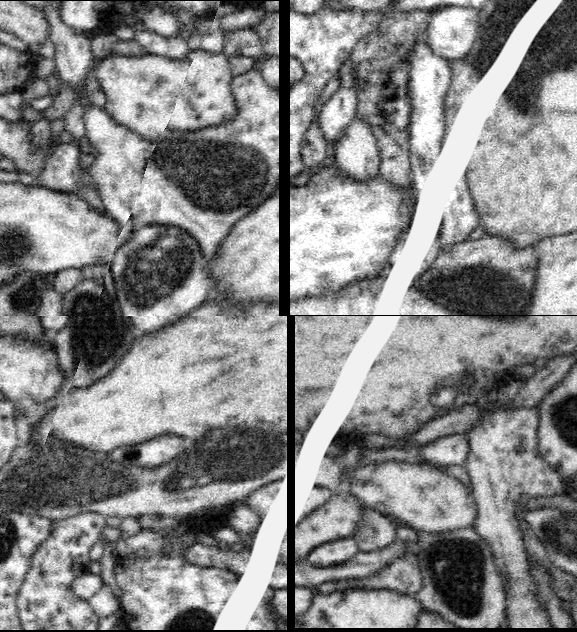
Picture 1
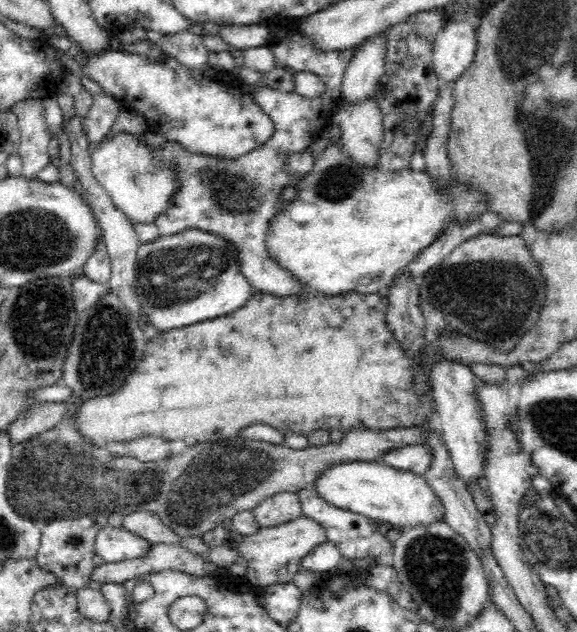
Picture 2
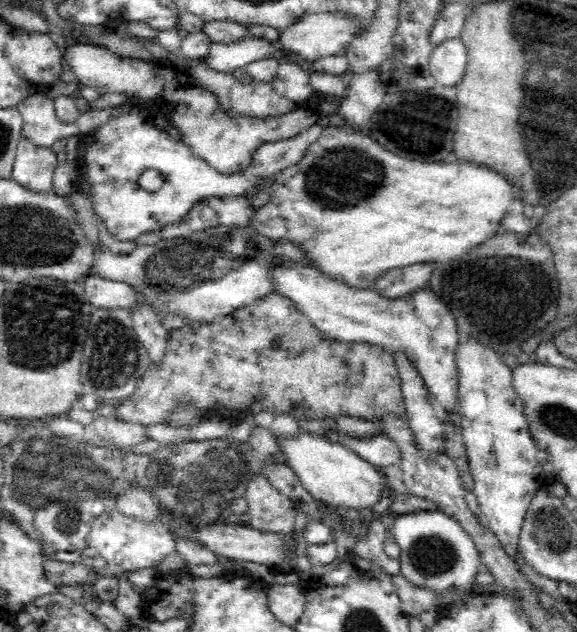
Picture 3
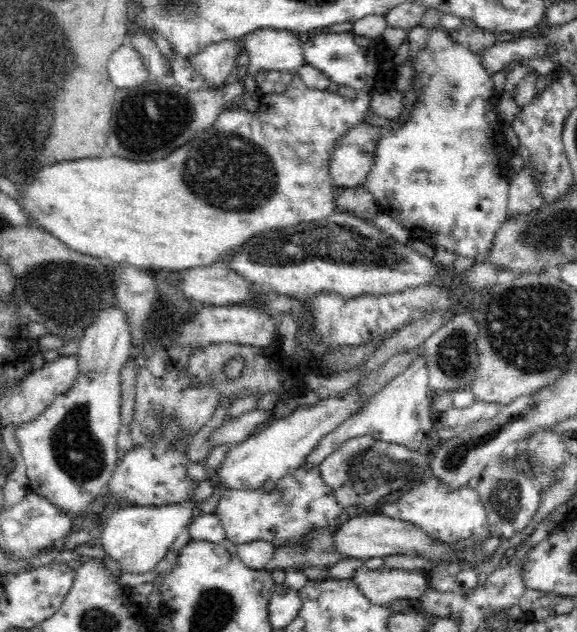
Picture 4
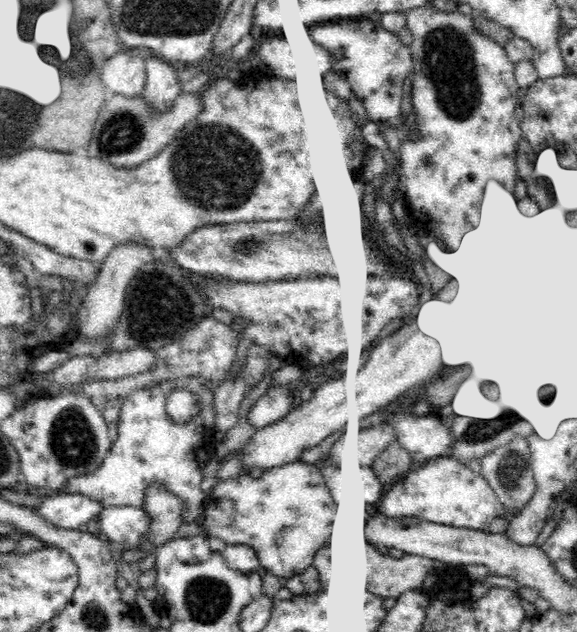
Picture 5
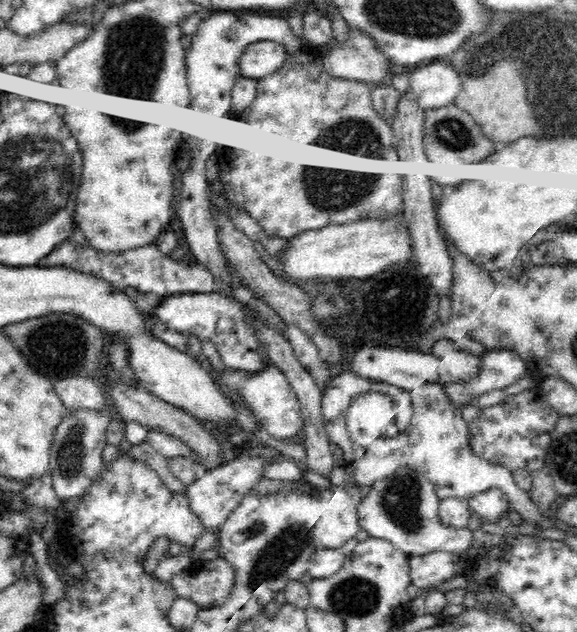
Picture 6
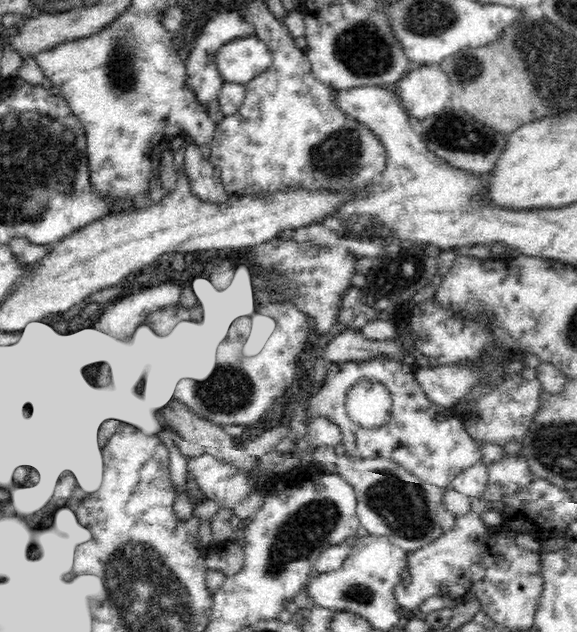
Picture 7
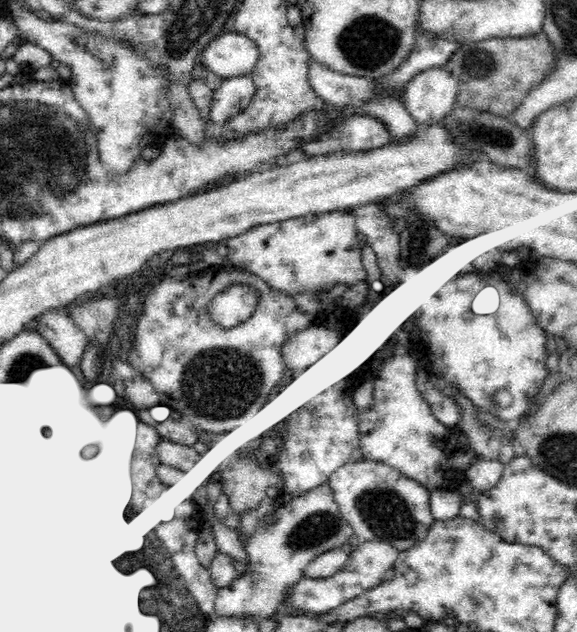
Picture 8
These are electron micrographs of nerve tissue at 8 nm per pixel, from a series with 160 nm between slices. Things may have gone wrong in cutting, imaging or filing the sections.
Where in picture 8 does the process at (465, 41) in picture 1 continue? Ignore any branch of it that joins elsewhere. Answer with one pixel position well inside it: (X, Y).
(431, 94)

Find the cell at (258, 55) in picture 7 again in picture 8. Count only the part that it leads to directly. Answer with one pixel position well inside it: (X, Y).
(231, 55)

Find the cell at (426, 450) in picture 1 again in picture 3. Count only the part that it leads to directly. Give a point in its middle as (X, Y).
(381, 452)

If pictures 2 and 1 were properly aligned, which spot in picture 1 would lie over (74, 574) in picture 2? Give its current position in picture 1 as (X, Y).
(63, 558)

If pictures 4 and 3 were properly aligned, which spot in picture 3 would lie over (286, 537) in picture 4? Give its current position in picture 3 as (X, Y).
(290, 537)

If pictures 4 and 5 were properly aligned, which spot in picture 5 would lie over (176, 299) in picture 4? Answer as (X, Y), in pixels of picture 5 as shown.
(160, 301)

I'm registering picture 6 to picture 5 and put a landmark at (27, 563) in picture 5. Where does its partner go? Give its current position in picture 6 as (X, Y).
(551, 564)

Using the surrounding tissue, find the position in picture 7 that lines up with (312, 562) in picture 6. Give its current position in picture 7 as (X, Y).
(319, 558)

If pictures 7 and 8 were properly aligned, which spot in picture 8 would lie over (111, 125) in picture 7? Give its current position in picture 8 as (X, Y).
(115, 117)

